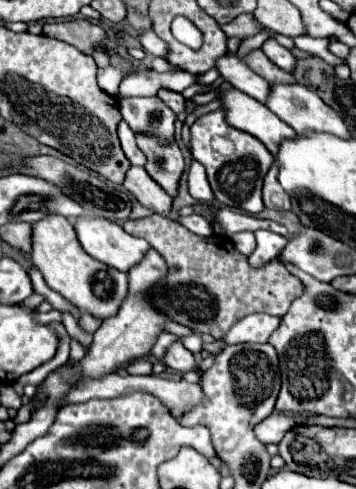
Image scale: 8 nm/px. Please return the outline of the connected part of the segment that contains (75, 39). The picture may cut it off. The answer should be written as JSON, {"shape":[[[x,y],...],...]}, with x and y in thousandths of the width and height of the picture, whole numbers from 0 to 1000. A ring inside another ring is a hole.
{"shape":[[[205,39],[205,43],[183,43],[183,47],[132,47],[121,55],[121,67],[132,76],[149,76],[149,80],[166,80],[166,84],[183,84],[183,88],[216,96],[239,112],[267,92],[295,88],[295,63],[244,39]]]}

